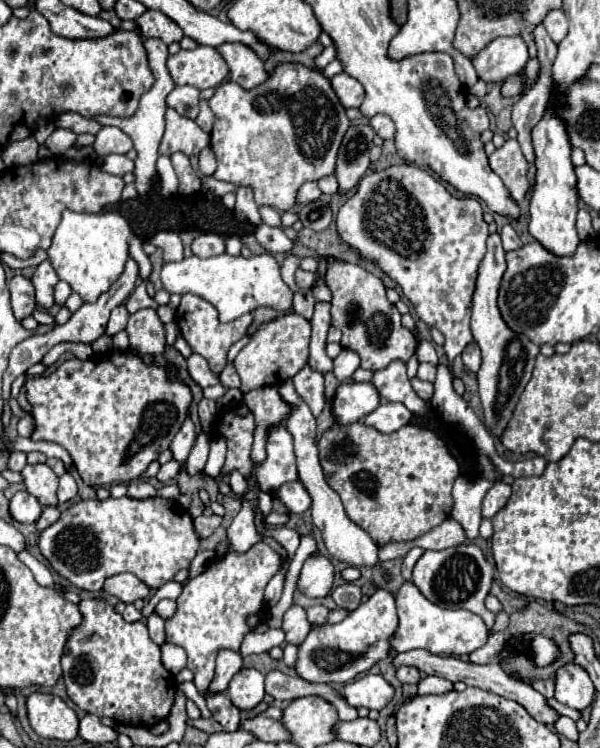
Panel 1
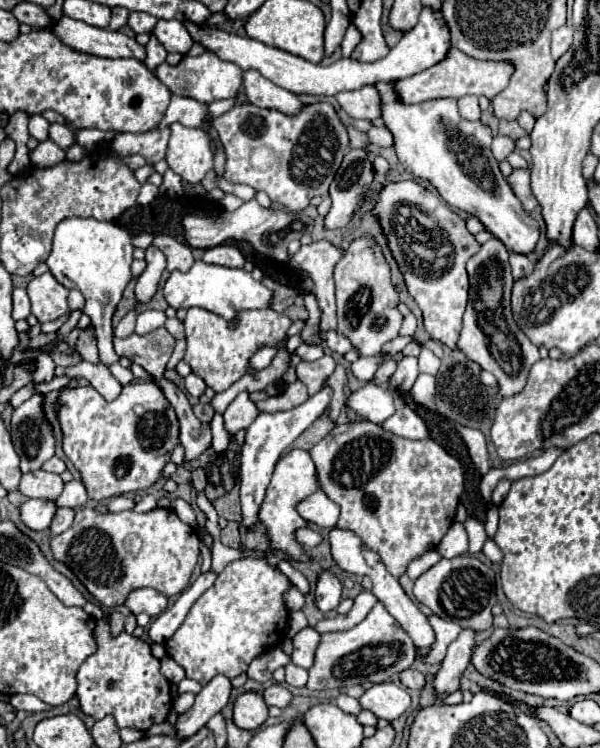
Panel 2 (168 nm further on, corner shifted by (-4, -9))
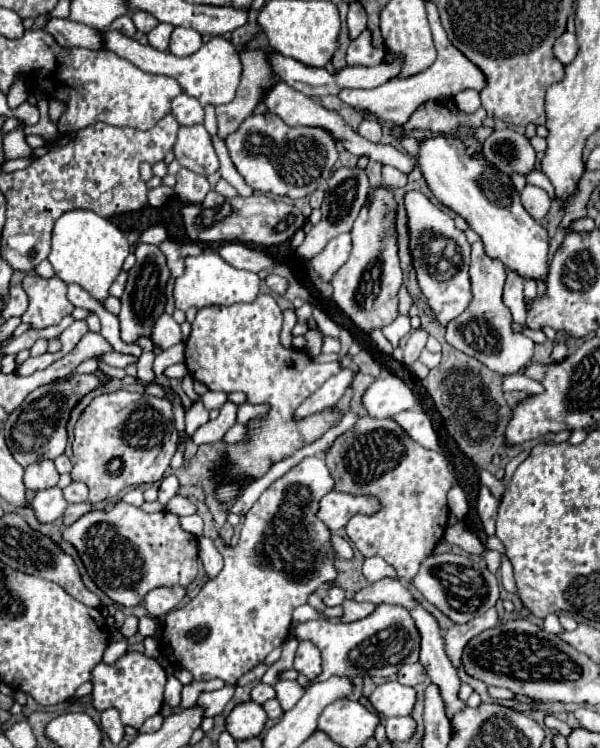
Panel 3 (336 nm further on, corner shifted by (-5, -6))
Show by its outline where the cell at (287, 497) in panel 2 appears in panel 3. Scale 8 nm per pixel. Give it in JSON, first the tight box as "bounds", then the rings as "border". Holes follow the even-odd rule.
{"bounds":[160,456,336,684],"border":[[[308,456],[304,458],[298,466],[294,466],[290,472],[286,472],[282,478],[278,478],[272,486],[268,486],[260,498],[256,500],[256,504],[246,512],[246,520],[244,520],[244,526],[242,526],[242,534],[240,534],[240,540],[236,546],[216,546],[218,552],[224,556],[224,568],[222,572],[204,584],[204,588],[200,590],[200,594],[196,598],[192,598],[184,608],[178,608],[178,610],[172,610],[166,620],[164,620],[164,626],[162,626],[162,636],[160,636],[160,648],[162,652],[166,654],[166,658],[176,666],[176,668],[186,668],[194,674],[194,680],[212,680],[212,678],[222,678],[226,684],[236,684],[240,676],[244,676],[248,670],[252,670],[256,664],[260,664],[274,648],[278,648],[286,638],[288,638],[288,632],[290,632],[290,618],[292,618],[292,612],[296,606],[300,604],[306,604],[308,600],[308,594],[314,592],[318,586],[330,582],[336,578],[336,568],[334,568],[334,552],[330,548],[330,532],[326,528],[326,524],[322,520],[316,520],[316,508],[318,508],[318,500],[320,496],[328,494],[330,490],[334,488],[334,480],[326,468],[326,462],[322,456]]]}

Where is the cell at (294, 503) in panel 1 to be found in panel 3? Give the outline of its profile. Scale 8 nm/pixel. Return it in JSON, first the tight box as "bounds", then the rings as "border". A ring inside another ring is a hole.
{"bounds":[318,492,378,530],"border":[[[328,492],[320,500],[318,508],[318,518],[330,528],[330,530],[340,530],[348,524],[350,516],[356,512],[372,514],[378,508],[378,500],[372,500],[370,496],[350,496],[344,492]]]}

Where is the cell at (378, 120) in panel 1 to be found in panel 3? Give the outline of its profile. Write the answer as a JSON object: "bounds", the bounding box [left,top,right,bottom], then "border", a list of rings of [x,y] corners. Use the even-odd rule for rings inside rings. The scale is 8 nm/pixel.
{"bounds":[358,120,382,144],"border":[[[364,120],[364,122],[360,124],[360,128],[358,128],[358,134],[364,136],[366,140],[378,144],[380,138],[382,138],[382,126],[380,126],[380,122],[376,122],[376,120]]]}

